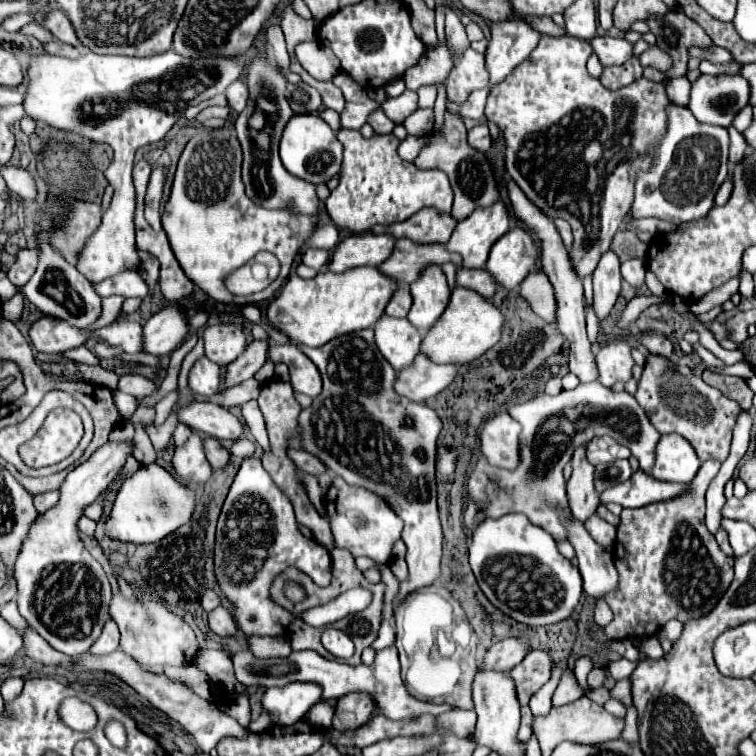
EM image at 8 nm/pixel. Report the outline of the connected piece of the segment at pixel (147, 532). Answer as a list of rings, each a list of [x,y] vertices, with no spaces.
[[[158,463],[142,465],[124,481],[122,489],[118,491],[112,511],[106,519],[106,537],[134,545],[158,543],[158,539],[164,539],[166,535],[170,535],[170,531],[176,531],[178,527],[182,527],[182,523],[188,523],[194,515],[194,507],[196,493],[192,489],[176,481]]]

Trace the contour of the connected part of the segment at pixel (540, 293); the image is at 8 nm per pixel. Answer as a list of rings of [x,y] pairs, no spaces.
[[[542,269],[530,271],[530,275],[522,281],[522,285],[518,289],[520,289],[520,295],[532,305],[534,313],[538,313],[546,321],[556,319],[554,289]]]

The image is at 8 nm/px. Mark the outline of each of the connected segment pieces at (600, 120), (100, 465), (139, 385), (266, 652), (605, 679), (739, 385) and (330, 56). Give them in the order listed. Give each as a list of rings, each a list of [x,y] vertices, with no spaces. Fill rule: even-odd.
[[[542,35],[534,53],[530,53],[530,57],[510,75],[506,77],[502,83],[498,83],[492,91],[490,91],[490,97],[488,97],[488,103],[486,103],[486,119],[494,121],[500,125],[502,133],[504,133],[504,141],[506,141],[506,171],[510,175],[510,179],[514,183],[518,183],[518,187],[524,191],[524,195],[536,205],[540,207],[548,217],[562,217],[570,223],[572,227],[572,233],[574,233],[574,243],[570,247],[570,261],[572,261],[572,267],[576,271],[576,275],[580,279],[588,277],[594,273],[602,253],[606,253],[610,249],[610,243],[612,243],[612,237],[614,233],[622,227],[622,217],[630,211],[630,205],[632,205],[632,195],[634,195],[634,175],[638,169],[646,169],[650,165],[650,161],[644,157],[644,151],[654,145],[666,131],[666,113],[664,113],[664,107],[668,105],[668,97],[666,97],[666,89],[662,83],[654,83],[654,81],[648,81],[648,79],[638,79],[634,81],[632,85],[628,87],[622,87],[620,91],[608,91],[606,87],[602,87],[602,83],[594,77],[590,77],[590,73],[586,71],[586,59],[590,57],[592,53],[592,47],[588,41],[582,41],[582,39],[572,39],[570,35],[560,35],[560,37],[554,37],[554,35]]]
[[[134,441],[106,443],[88,461],[72,469],[60,487],[60,503],[32,523],[14,565],[20,615],[56,651],[70,657],[90,651],[94,641],[100,637],[106,619],[110,617],[108,609],[112,599],[110,581],[102,565],[80,543],[76,523],[82,515],[82,507],[96,501],[98,495],[104,493],[108,483],[124,467],[126,455],[132,453]]]
[[[132,373],[132,375],[120,377],[118,389],[128,393],[128,395],[132,395],[132,397],[136,397],[136,399],[142,399],[142,397],[148,397],[156,389],[156,385],[154,385],[154,381],[146,379],[144,375]]]
[[[248,637],[250,649],[256,657],[268,659],[268,657],[288,657],[292,653],[290,643],[286,637]]]
[[[594,667],[594,669],[588,673],[588,687],[590,687],[590,689],[604,687],[606,683],[612,683],[612,679],[610,679],[600,667]]]
[[[706,369],[706,371],[702,373],[702,379],[704,379],[708,385],[716,387],[722,395],[734,399],[742,409],[746,409],[746,411],[750,409],[754,391],[748,387],[748,383],[746,383],[744,379],[740,379],[740,377],[730,377],[730,375],[724,375],[724,373],[718,373],[718,371],[710,371],[710,369]]]
[[[317,40],[313,42],[300,43],[295,47],[300,65],[316,79],[316,81],[330,81],[332,75],[336,75],[340,71],[340,63],[336,59],[336,55],[326,49]]]

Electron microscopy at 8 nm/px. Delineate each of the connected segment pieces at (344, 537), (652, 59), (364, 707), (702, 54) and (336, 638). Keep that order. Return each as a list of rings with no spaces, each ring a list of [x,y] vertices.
[[[336,475],[326,493],[326,509],[336,547],[348,549],[354,557],[370,557],[378,563],[390,563],[392,547],[400,539],[404,523],[380,495],[374,495],[374,491],[366,491],[364,487],[354,487]]]
[[[656,45],[650,47],[648,51],[644,51],[644,53],[638,57],[638,61],[640,61],[642,67],[654,67],[654,69],[658,69],[658,71],[668,71],[668,69],[672,67],[670,57],[668,57],[662,49],[658,49]]]
[[[364,691],[348,693],[338,699],[332,727],[338,731],[354,731],[362,727],[374,713],[374,701]]]
[[[712,45],[710,49],[700,49],[700,47],[690,47],[690,57],[698,57],[698,59],[708,59],[712,63],[728,63],[732,61],[732,55],[722,49],[722,47],[716,47]]]
[[[326,629],[322,633],[322,645],[338,659],[350,659],[354,655],[352,639],[340,631],[334,631],[334,629]]]

